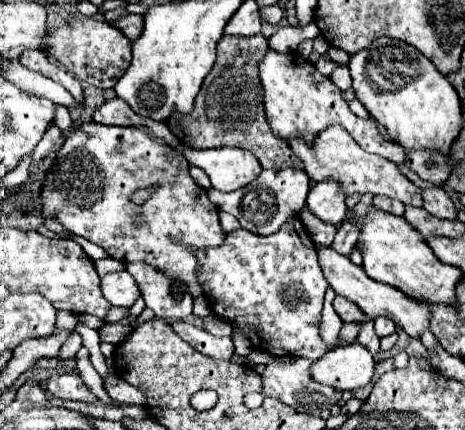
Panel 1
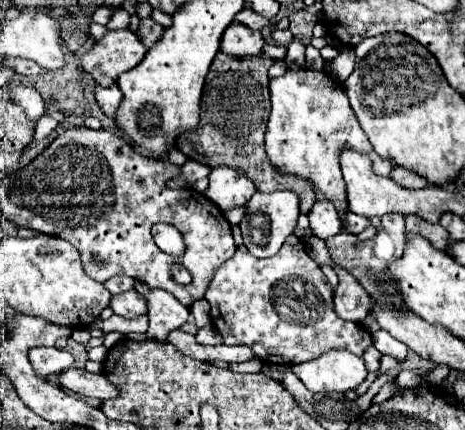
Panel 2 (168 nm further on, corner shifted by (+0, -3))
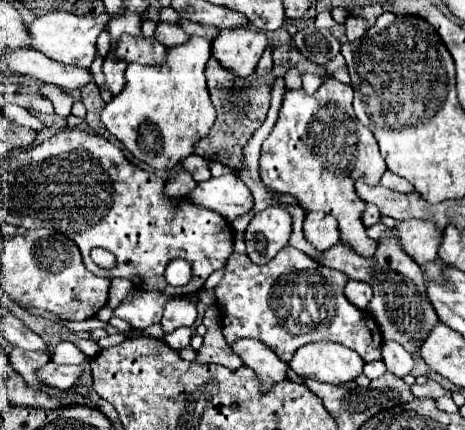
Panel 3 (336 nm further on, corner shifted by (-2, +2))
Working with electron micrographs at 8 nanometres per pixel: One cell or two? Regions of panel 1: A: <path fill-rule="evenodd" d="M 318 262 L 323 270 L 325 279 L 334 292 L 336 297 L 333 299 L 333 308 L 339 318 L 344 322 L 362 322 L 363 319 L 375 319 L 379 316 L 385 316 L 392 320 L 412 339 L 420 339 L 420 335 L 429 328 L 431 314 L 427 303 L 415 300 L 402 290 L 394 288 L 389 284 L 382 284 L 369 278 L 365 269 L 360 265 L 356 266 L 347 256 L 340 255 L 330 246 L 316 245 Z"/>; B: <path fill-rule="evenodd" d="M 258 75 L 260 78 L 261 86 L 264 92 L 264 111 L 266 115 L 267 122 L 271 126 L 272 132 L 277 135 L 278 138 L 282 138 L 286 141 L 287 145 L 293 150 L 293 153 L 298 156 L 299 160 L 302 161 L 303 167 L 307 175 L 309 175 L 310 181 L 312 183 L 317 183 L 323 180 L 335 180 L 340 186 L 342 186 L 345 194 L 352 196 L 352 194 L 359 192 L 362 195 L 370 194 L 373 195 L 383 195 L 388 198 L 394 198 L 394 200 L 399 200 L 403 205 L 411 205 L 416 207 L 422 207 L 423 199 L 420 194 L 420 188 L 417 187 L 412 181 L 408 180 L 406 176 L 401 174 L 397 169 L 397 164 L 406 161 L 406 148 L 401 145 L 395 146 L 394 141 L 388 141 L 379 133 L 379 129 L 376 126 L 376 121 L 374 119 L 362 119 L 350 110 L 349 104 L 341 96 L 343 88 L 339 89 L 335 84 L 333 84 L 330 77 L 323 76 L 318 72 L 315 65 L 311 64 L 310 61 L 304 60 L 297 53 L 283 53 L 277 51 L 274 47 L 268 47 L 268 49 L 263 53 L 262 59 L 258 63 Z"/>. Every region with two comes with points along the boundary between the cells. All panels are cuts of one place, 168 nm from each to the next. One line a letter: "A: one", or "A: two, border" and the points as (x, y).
A: two, border (336, 295), (346, 297), (352, 301), (367, 317)
B: two, border (286, 141), (296, 135), (310, 141), (325, 127), (340, 123), (366, 151), (396, 164)

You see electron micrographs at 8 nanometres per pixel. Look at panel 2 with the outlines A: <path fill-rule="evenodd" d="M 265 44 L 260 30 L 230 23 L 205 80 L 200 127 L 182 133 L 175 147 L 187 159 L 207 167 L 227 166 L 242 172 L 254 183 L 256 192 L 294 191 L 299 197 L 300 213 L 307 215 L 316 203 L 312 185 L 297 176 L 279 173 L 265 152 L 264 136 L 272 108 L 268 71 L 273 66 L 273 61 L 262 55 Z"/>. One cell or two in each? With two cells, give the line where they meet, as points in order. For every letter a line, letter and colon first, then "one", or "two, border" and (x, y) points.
A: two, border (220, 51), (238, 58), (261, 54)

